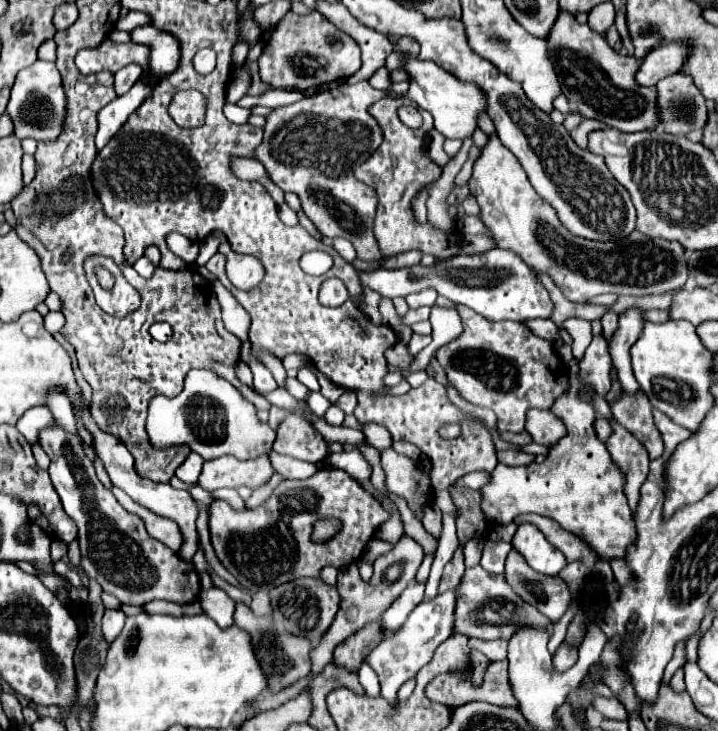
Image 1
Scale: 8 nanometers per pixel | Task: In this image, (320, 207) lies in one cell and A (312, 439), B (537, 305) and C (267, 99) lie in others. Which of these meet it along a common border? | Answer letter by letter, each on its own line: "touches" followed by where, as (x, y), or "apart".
A: apart
B: touches (398, 267)
C: touches (290, 103)

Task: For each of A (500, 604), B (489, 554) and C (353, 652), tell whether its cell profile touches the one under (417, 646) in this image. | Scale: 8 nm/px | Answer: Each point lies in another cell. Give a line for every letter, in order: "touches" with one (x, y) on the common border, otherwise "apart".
A: touches (455, 610)
B: apart
C: touches (372, 649)

